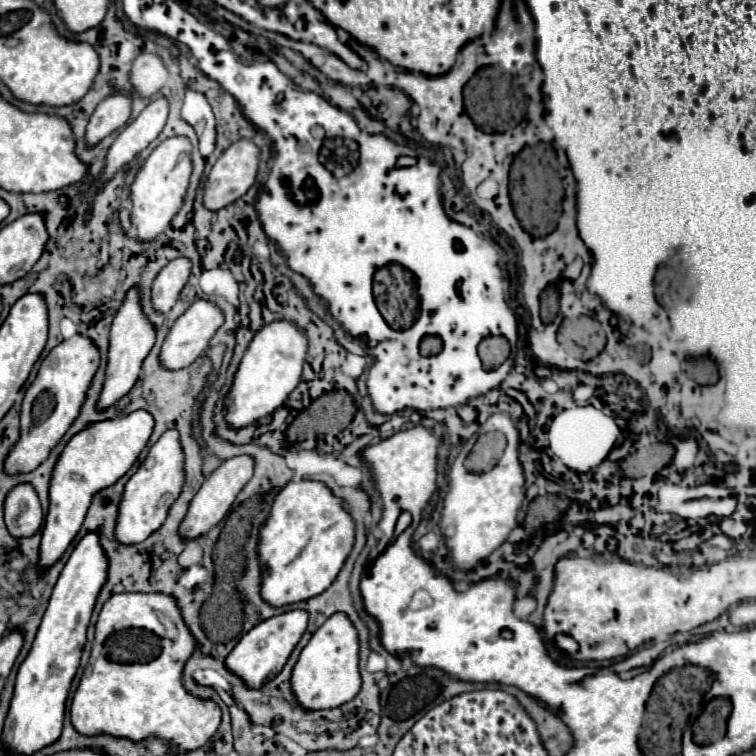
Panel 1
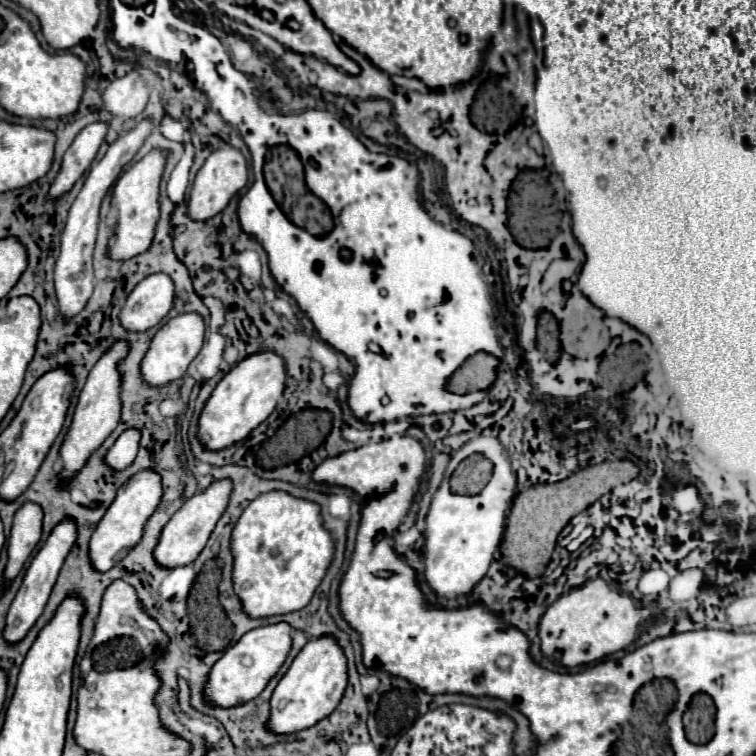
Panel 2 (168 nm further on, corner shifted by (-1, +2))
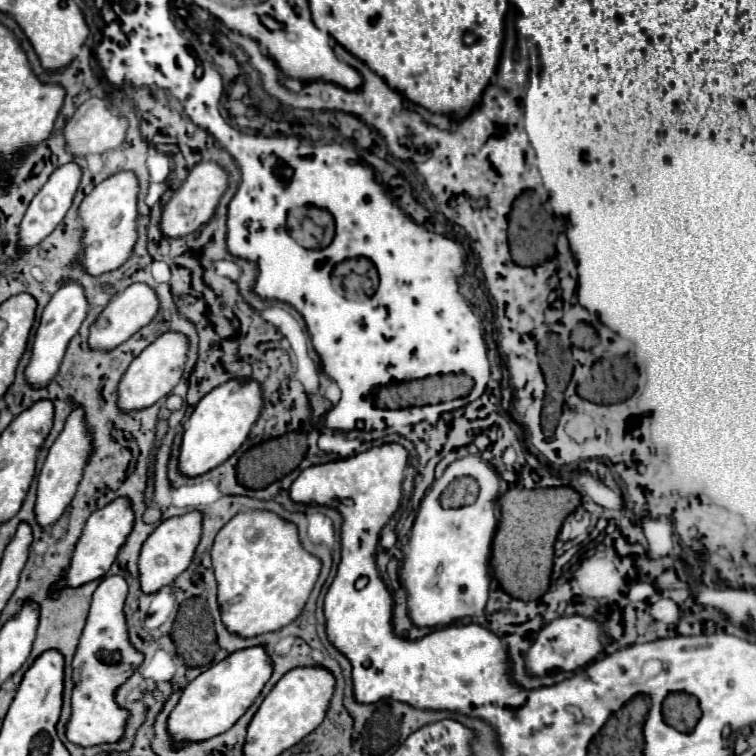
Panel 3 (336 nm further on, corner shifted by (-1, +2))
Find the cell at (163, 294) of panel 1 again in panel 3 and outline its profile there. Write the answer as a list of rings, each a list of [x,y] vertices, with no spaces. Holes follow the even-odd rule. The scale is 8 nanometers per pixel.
[[[132,283],[130,287],[126,287],[118,297],[114,297],[108,303],[108,307],[100,313],[100,317],[90,327],[90,347],[92,349],[114,349],[116,345],[124,343],[136,331],[140,331],[142,327],[154,321],[154,317],[158,315],[158,305],[160,305],[158,295],[150,285]]]

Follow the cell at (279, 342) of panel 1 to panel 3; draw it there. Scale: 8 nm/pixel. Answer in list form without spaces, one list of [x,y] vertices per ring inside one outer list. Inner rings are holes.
[[[232,377],[230,381],[218,385],[206,397],[202,397],[184,425],[184,437],[180,447],[182,473],[196,477],[224,463],[246,441],[250,429],[254,427],[254,423],[262,413],[262,407],[264,407],[262,385],[256,379],[240,383],[240,379]]]

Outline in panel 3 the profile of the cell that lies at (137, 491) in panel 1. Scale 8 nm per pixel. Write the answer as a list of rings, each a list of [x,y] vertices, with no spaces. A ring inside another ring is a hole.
[[[118,497],[118,501],[110,501],[110,505],[96,509],[90,519],[86,521],[86,527],[82,531],[80,541],[76,543],[74,555],[72,555],[72,565],[66,571],[66,585],[78,587],[82,583],[102,579],[110,565],[114,563],[114,557],[118,557],[118,549],[122,549],[122,541],[130,535],[130,529],[134,527],[134,509],[126,497]]]

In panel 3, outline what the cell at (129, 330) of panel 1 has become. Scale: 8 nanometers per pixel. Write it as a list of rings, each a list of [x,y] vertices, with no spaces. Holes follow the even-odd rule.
[[[74,409],[68,415],[68,421],[50,447],[50,453],[42,465],[42,471],[38,475],[38,501],[36,501],[36,521],[42,527],[48,527],[54,523],[64,509],[70,505],[70,501],[76,495],[76,489],[82,481],[82,473],[86,469],[86,457],[90,457],[90,433],[86,433],[86,421],[82,421],[86,413],[82,409]]]

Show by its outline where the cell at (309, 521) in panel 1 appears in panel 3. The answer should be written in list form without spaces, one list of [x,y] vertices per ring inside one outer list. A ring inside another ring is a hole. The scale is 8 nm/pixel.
[[[246,511],[230,519],[214,539],[218,605],[228,631],[254,637],[292,623],[304,609],[320,575],[322,561],[300,543],[298,527],[274,511]]]

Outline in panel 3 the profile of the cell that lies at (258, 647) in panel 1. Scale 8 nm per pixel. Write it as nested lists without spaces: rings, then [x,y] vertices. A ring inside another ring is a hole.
[[[264,645],[234,651],[220,663],[200,673],[192,683],[188,683],[178,705],[170,713],[170,721],[168,721],[170,735],[176,741],[180,739],[200,741],[228,731],[260,695],[272,671],[274,671],[274,663]]]

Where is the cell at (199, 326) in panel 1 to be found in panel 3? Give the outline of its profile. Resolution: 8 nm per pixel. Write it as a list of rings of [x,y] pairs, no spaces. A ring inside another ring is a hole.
[[[166,331],[160,337],[156,337],[128,367],[124,373],[120,387],[118,387],[118,407],[122,411],[132,409],[144,409],[156,403],[158,399],[170,395],[170,391],[178,385],[184,373],[184,365],[188,361],[188,337],[184,333]]]

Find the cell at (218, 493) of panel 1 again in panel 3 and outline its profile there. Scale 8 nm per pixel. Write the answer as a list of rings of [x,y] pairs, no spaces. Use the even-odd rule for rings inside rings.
[[[188,511],[178,517],[164,519],[152,535],[146,539],[142,551],[140,551],[140,583],[144,593],[154,593],[164,585],[170,585],[194,559],[194,551],[202,537],[202,513],[200,511]]]

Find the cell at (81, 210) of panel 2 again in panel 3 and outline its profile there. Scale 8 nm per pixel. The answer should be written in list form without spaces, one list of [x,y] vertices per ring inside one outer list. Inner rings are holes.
[[[74,279],[64,281],[64,285],[58,289],[58,293],[54,293],[54,297],[50,299],[50,303],[46,305],[36,337],[34,337],[34,345],[32,345],[32,359],[30,365],[26,369],[26,379],[30,385],[34,387],[42,387],[46,385],[58,371],[58,365],[64,357],[64,351],[68,347],[68,341],[78,333],[82,321],[86,319],[88,313],[88,301],[84,295],[84,289],[80,283],[76,283]]]

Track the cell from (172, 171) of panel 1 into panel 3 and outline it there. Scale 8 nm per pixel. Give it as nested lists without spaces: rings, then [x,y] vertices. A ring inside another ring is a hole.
[[[122,171],[100,183],[82,203],[80,207],[80,223],[84,227],[84,257],[82,265],[92,275],[102,275],[124,265],[138,241],[136,221],[138,221],[138,193],[140,183],[132,171]]]

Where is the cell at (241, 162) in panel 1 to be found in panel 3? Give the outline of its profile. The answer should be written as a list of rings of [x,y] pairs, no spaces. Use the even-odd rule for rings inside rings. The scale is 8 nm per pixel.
[[[216,161],[198,163],[190,171],[188,179],[174,191],[172,199],[162,209],[162,221],[160,221],[162,235],[182,237],[182,235],[188,235],[188,233],[200,229],[202,225],[206,225],[212,219],[216,205],[218,205],[220,197],[226,193],[226,189],[228,189],[228,171],[222,169],[222,165],[218,165]]]

